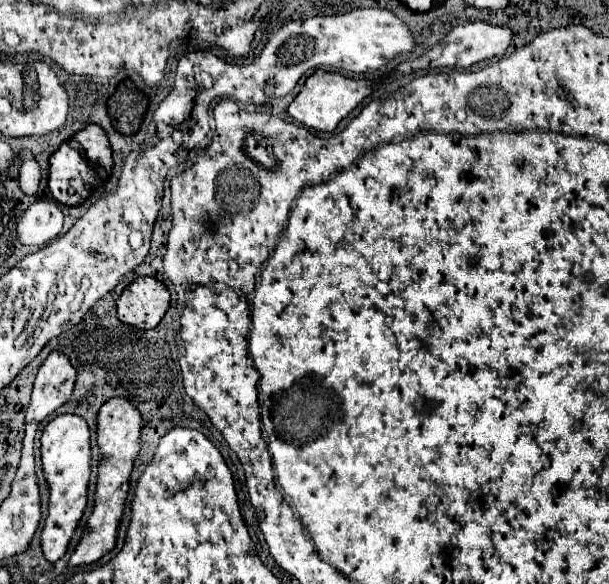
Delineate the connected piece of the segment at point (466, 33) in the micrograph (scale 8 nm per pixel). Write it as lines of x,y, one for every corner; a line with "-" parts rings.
470,22
464,26
456,26
438,46
428,50
422,58
408,62
412,70
428,70
428,68
468,68
476,62
488,60
488,58
500,58
506,54
508,46
512,44
514,32
508,26
492,26
486,22

